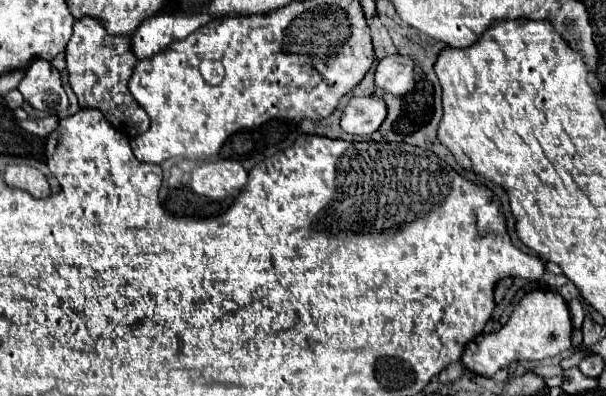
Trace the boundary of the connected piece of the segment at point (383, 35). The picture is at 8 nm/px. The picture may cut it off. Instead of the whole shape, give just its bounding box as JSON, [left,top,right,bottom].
[366,16,397,60]

